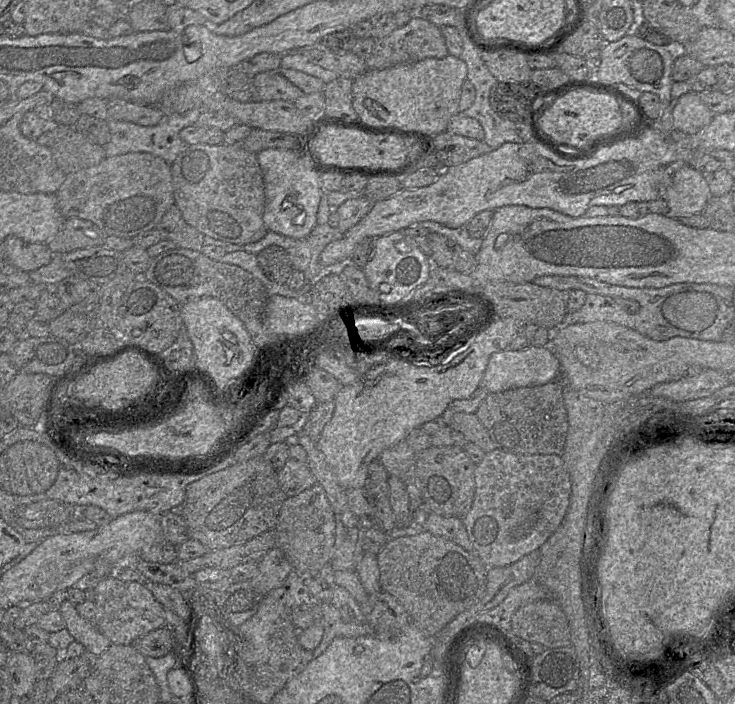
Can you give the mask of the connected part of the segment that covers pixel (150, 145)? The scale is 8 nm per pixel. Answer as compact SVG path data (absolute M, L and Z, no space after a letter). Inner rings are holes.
M202 107L192 108L184 113L167 112L164 119L156 125L143 126L132 122L108 119L111 139L104 145L106 157L129 152L147 152L161 157L171 165L178 155L185 150L187 144L181 139L180 131L194 125L201 114Z

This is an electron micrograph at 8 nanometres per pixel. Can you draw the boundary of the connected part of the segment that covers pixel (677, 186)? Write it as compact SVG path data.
M689 164L674 174L665 194L670 215L674 218L701 214L711 197L704 174Z

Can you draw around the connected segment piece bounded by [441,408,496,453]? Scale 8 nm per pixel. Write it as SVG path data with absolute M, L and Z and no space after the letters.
M448 408L441 417L446 426L462 433L468 442L477 445L485 453L496 449L487 430L475 414L457 412Z

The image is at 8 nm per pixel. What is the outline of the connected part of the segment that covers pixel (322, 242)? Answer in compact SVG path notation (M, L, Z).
M328 223L316 224L307 237L299 239L268 231L260 240L246 244L243 251L257 255L268 246L280 246L286 251L293 269L303 272L310 284L330 273L338 272L342 267L323 266L319 262L319 256L328 243L340 239L343 234L337 227L331 227Z

